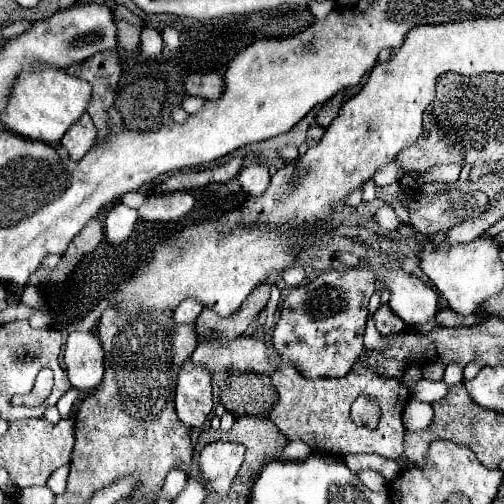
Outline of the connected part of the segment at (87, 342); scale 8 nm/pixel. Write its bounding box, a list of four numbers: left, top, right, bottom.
[64,332,104,392]

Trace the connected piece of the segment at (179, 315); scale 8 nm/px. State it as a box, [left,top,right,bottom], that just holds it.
[174,298,204,324]

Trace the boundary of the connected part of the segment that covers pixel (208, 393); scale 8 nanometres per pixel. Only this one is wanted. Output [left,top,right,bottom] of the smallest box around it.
[176,360,214,428]

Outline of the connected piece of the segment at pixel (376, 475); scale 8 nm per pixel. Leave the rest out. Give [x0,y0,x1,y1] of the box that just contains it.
[356,468,384,490]

